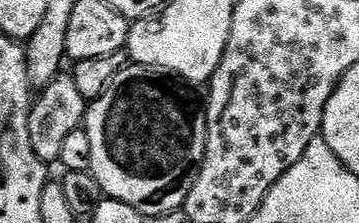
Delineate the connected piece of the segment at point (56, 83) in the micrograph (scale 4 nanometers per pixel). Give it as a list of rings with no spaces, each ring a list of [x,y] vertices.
[[[60,74],[54,77],[46,88],[40,89],[41,96],[32,101],[29,109],[29,133],[31,134],[31,150],[47,166],[53,166],[61,159],[65,172],[88,172],[91,166],[91,142],[87,139],[84,125],[87,102],[83,94],[79,94],[79,86],[75,86],[75,78],[71,74]]]

